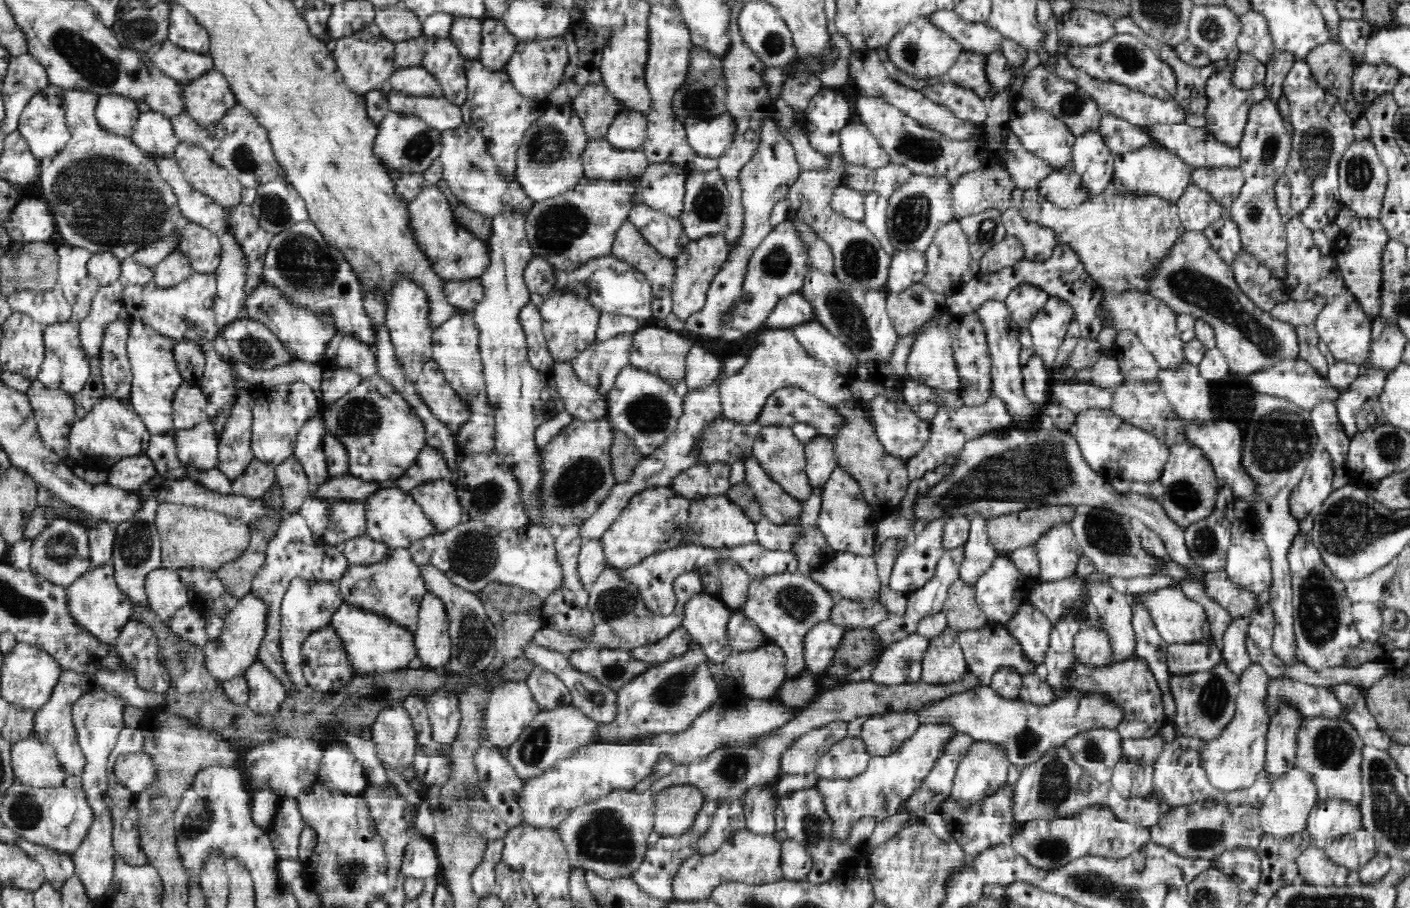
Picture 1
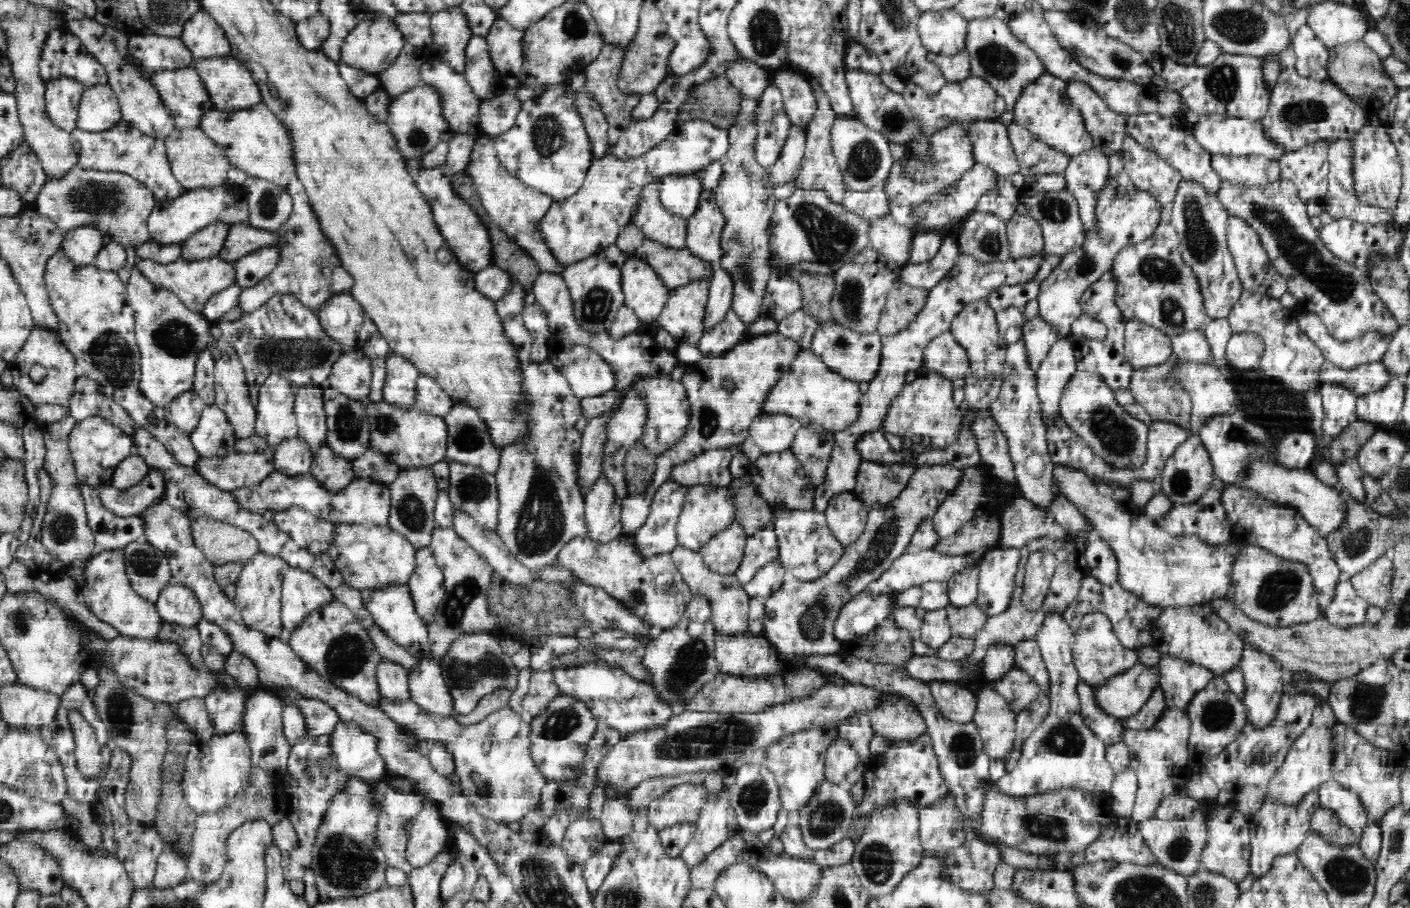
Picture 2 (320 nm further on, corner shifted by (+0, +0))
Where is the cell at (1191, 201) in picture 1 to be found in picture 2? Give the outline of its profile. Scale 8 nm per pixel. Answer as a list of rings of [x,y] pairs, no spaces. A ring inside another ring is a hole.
[[[1130,137],[1125,138],[1121,153],[1133,184],[1140,191],[1148,191],[1163,210],[1171,213],[1178,188],[1184,182],[1178,171],[1174,171],[1170,163],[1158,159],[1157,154],[1144,151]]]

